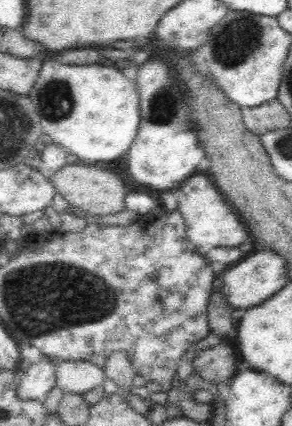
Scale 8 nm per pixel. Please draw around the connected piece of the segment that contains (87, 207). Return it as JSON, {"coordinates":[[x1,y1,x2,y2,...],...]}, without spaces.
{"coordinates":[[65,165,48,178,55,193,61,195,70,207,77,207,88,215,113,215,125,209,125,183,117,173,107,169,97,169,91,165]]}

